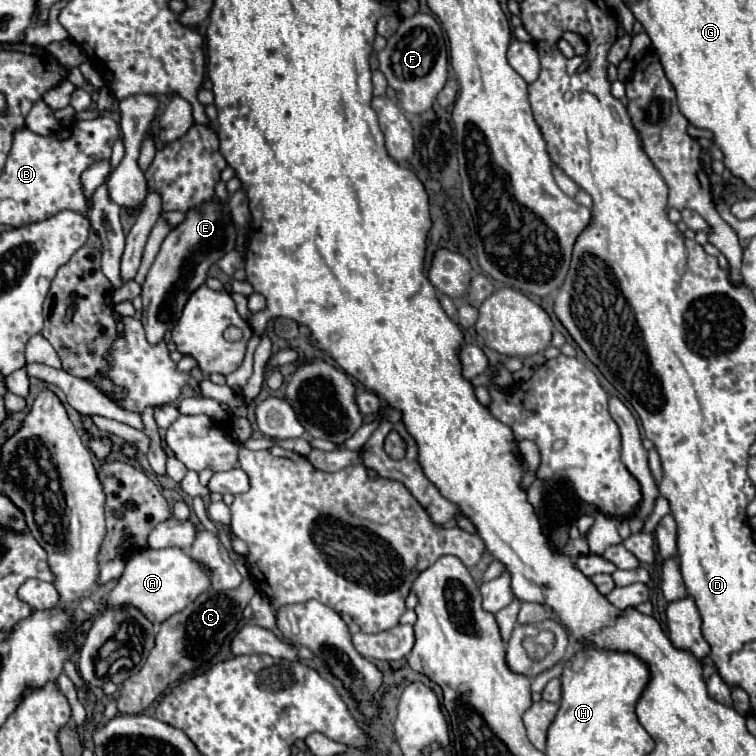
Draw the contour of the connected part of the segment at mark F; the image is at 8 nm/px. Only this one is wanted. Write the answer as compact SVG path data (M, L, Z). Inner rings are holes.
M415 13L413 17L405 17L401 21L397 33L387 39L385 49L377 53L377 59L379 59L379 71L385 75L389 87L395 89L397 99L407 113L423 113L423 111L431 109L437 93L447 83L447 47L445 47L443 31L441 31L441 25L437 23L437 19L429 13Z

